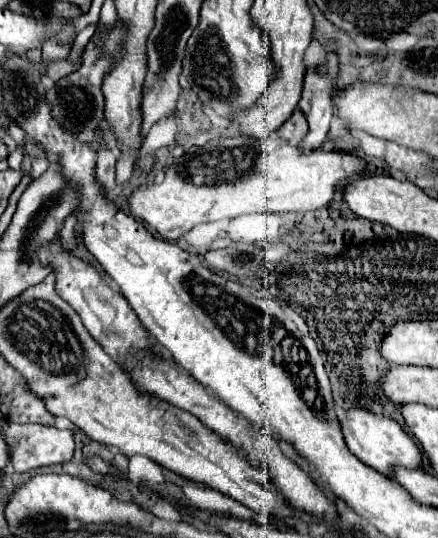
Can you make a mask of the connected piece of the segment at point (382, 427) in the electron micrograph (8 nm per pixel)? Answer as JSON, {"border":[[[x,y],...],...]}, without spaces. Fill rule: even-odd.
{"border":[[[350,409],[346,411],[346,419],[342,421],[342,431],[348,449],[368,467],[380,471],[382,475],[388,475],[388,469],[392,465],[404,465],[406,469],[420,469],[422,467],[422,453],[414,439],[390,417],[374,415],[364,409]]]}

